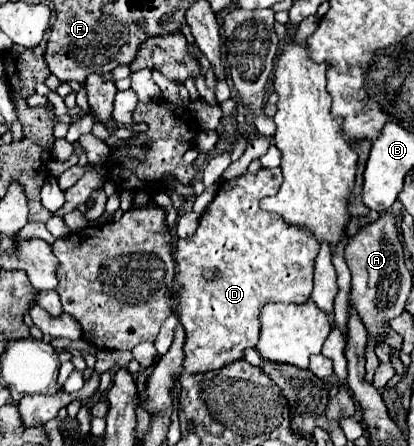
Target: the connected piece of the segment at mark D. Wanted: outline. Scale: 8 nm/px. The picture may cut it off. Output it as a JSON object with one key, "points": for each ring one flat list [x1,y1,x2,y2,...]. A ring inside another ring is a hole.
{"points":[[261,168,259,172,255,174,241,174,239,178,233,178,233,180,225,180,221,186,219,186,219,192,215,194,213,202,207,206,207,210,203,212,203,216,199,218,199,226,197,230,185,238,185,240,177,240,175,242,175,250,173,250,173,258,177,262,177,274,175,274,175,280,169,288,169,300,171,300,171,312,179,318,179,322,183,324,185,328,185,360,183,360,183,370,187,374,201,374,201,372,207,372,207,370,219,370,231,362,237,362,237,360,243,360,245,356,245,350,255,346,257,340,259,340,259,308,267,302,285,302,285,303,295,303,303,304,309,300,311,296,311,290,313,290,313,262,315,262,315,256,319,252,319,242,311,236,311,232,307,232,307,228,299,228,299,226,291,226,287,222,283,222,281,216,275,216,273,212,265,212,259,208,259,200,265,198,265,196,273,196,275,192,279,192,281,188,281,170,279,168],[205,268,209,270,215,270,215,278,207,280,203,276]]}

